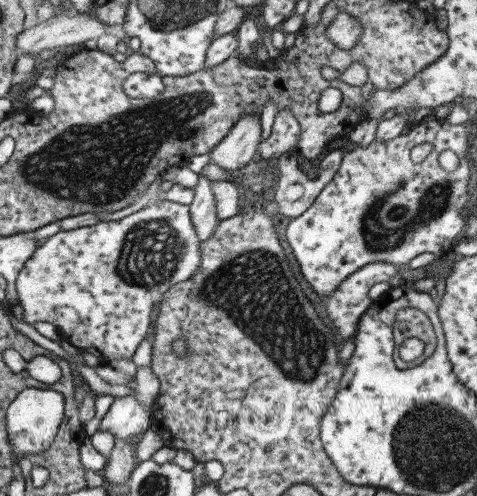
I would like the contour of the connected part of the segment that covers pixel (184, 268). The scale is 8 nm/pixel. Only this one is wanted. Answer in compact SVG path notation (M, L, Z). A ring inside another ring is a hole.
M161 198L160 201L151 205L137 213L123 217L113 221L99 221L97 225L89 225L89 227L79 227L71 231L61 230L45 240L35 249L35 253L29 257L30 261L21 269L16 280L16 289L18 294L18 305L22 308L23 322L33 325L37 321L49 321L56 326L62 334L63 339L80 351L87 351L91 355L95 355L99 359L99 363L107 362L112 359L133 357L139 345L145 340L147 331L153 321L152 309L161 304L166 292L169 292L174 286L182 284L195 276L201 266L201 250L199 250L201 240L195 232L195 226L191 222L191 214L189 214L189 205L181 205L174 201Z

